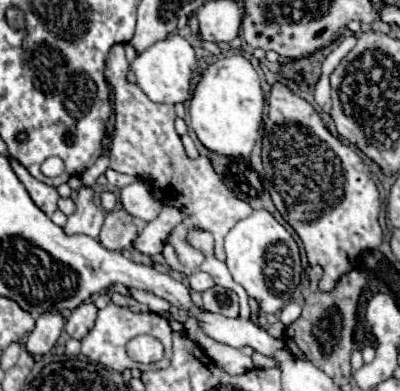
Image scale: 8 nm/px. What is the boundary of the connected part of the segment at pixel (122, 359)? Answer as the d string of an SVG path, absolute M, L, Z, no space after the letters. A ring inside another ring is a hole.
M112 302L104 310L98 310L98 318L96 318L94 328L82 340L82 354L86 358L90 358L92 362L98 362L98 364L112 368L116 372L124 372L126 368L134 368L134 362L126 354L126 342L132 340L132 334L152 334L164 344L164 358L160 362L154 362L154 364L148 364L148 366L136 364L136 368L140 368L140 370L160 370L160 368L170 366L170 360L172 360L172 328L170 328L168 320L154 314L154 312L134 314L128 308L120 308Z

